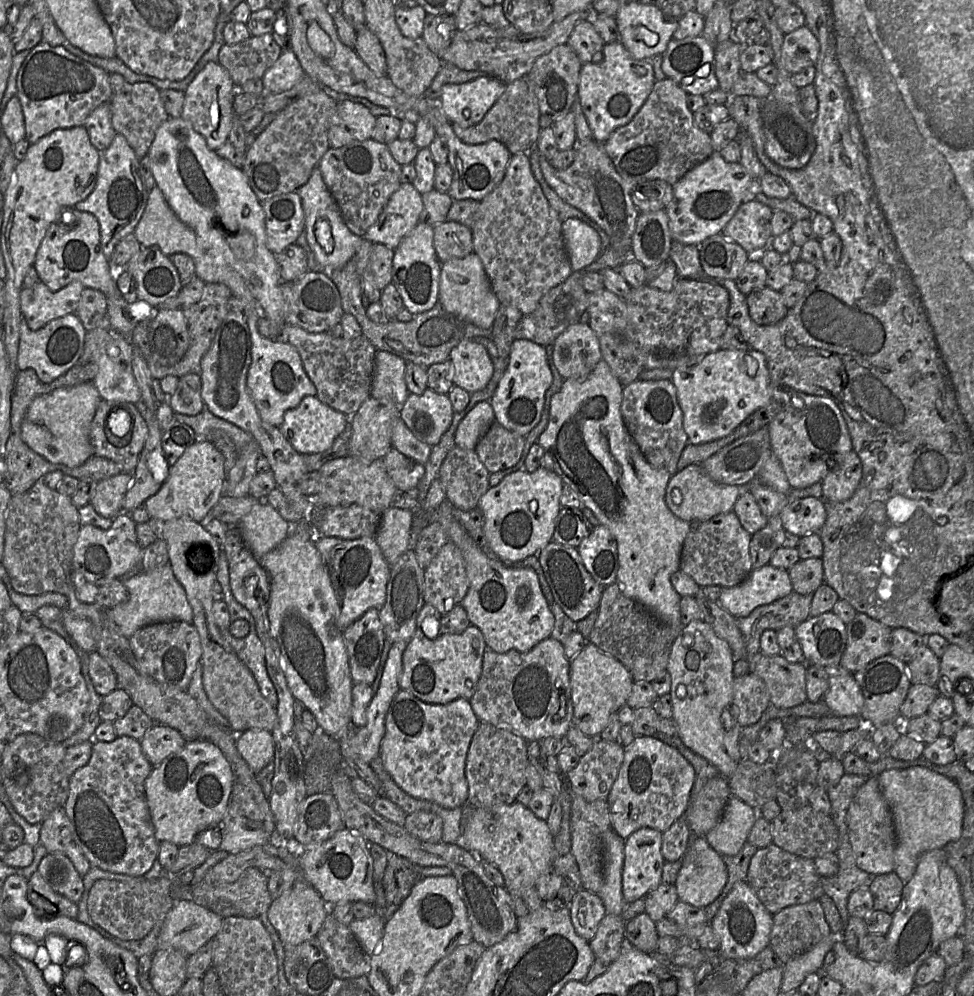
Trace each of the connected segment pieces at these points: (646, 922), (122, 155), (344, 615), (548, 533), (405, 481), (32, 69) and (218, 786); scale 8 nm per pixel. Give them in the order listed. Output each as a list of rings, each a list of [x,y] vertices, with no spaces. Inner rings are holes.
[[[645,912],[638,914],[626,922],[625,939],[640,951],[655,953],[659,939],[655,922]]]
[[[116,133],[109,147],[100,152],[93,191],[74,206],[76,210],[93,214],[98,220],[101,249],[109,261],[118,241],[134,232],[147,204],[149,192],[139,174],[139,162],[125,137]]]
[[[316,537],[314,544],[330,576],[338,604],[338,627],[344,632],[369,609],[380,610],[386,602],[391,566],[385,560],[375,537],[344,540],[336,537]]]
[[[538,467],[533,472],[521,469],[511,473],[496,486],[489,487],[478,503],[478,509],[483,515],[482,545],[505,564],[520,563],[527,557],[538,554],[552,541],[555,520],[561,509],[563,485],[561,478],[553,470]]]
[[[393,447],[382,459],[388,476],[400,490],[416,488],[425,473],[424,465],[406,457]]]
[[[40,42],[22,62],[17,73],[16,96],[20,100],[25,124],[25,139],[33,144],[55,129],[84,126],[90,113],[100,104],[108,102],[113,95],[109,74],[104,69],[79,58],[62,46],[52,47]]]
[[[207,740],[186,742],[182,750],[164,759],[144,783],[157,841],[183,847],[196,840],[199,833],[216,827],[226,814],[233,782],[229,762],[219,748]]]

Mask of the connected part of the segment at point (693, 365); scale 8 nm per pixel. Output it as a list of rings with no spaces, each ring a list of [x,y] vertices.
[[[719,349],[717,351],[708,353],[702,356],[697,361],[688,361],[683,365],[677,366],[673,369],[671,381],[676,387],[676,395],[679,406],[683,413],[683,429],[688,436],[688,443],[702,444],[713,440],[723,438],[738,427],[750,414],[757,409],[765,406],[770,400],[773,400],[773,388],[770,380],[769,370],[767,368],[765,355],[757,350],[727,350]]]

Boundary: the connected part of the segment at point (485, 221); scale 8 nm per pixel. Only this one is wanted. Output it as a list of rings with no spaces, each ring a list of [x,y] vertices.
[[[528,153],[511,156],[503,180],[480,201],[471,231],[473,252],[480,257],[499,302],[515,306],[523,315],[532,313],[540,299],[573,272],[563,237],[562,221],[553,212],[532,173]]]

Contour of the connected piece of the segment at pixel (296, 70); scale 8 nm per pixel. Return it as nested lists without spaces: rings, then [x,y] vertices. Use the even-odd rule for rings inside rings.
[[[284,48],[280,57],[263,76],[265,93],[280,93],[291,89],[306,76],[291,48]]]

